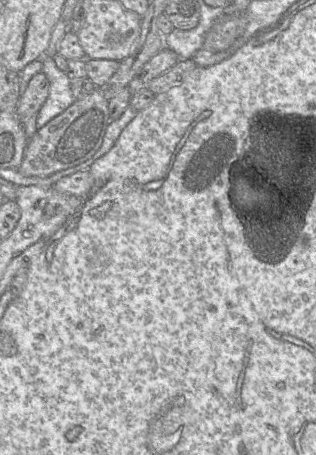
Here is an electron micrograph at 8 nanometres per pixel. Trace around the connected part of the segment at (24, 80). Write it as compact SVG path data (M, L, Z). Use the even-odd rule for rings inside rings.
M42 56L27 64L20 74L20 95L24 93L32 77L43 72L49 81L49 94L39 110L36 126L42 128L51 119L61 114L76 100L72 90L71 81L67 74L60 70L54 59Z

